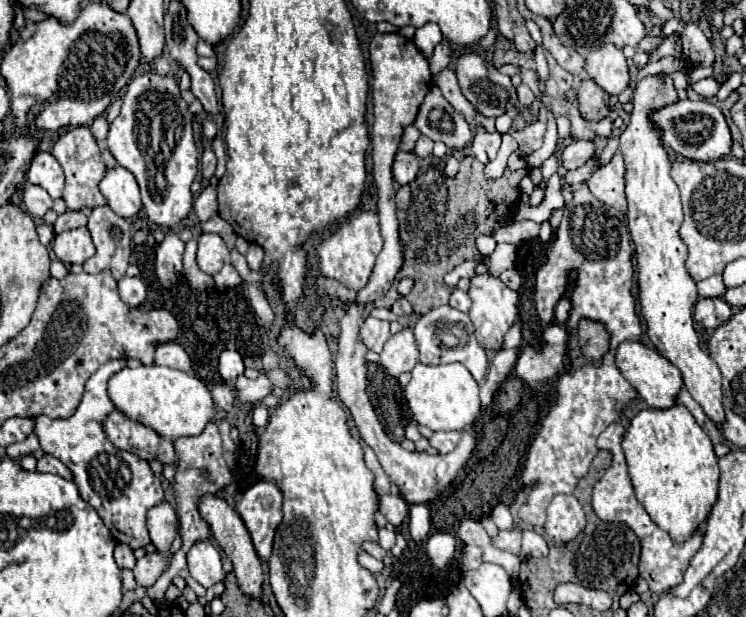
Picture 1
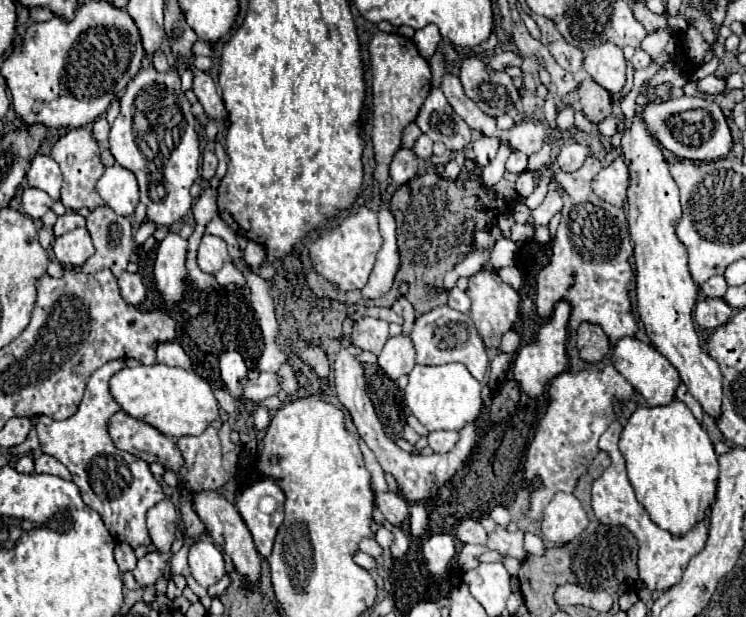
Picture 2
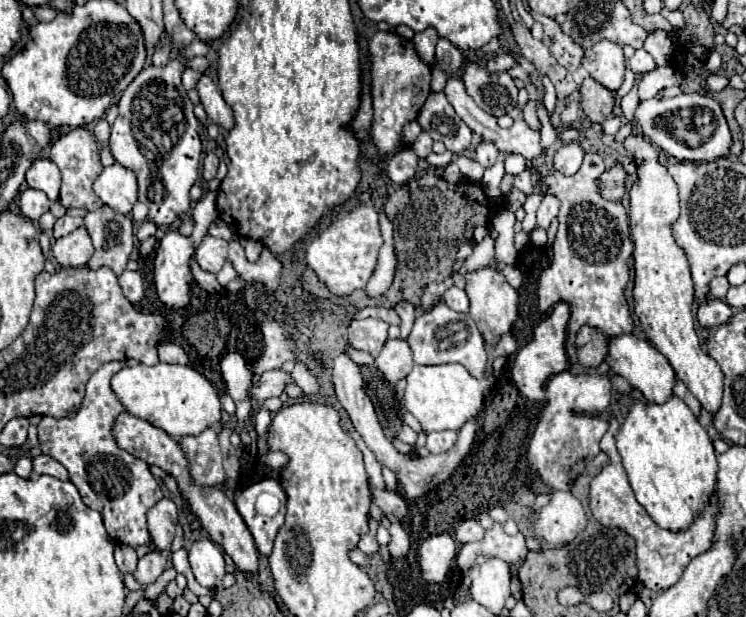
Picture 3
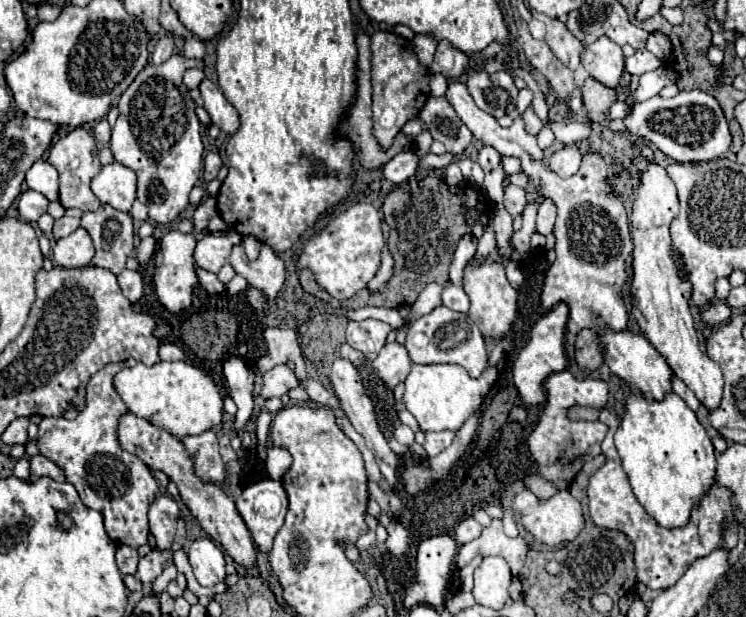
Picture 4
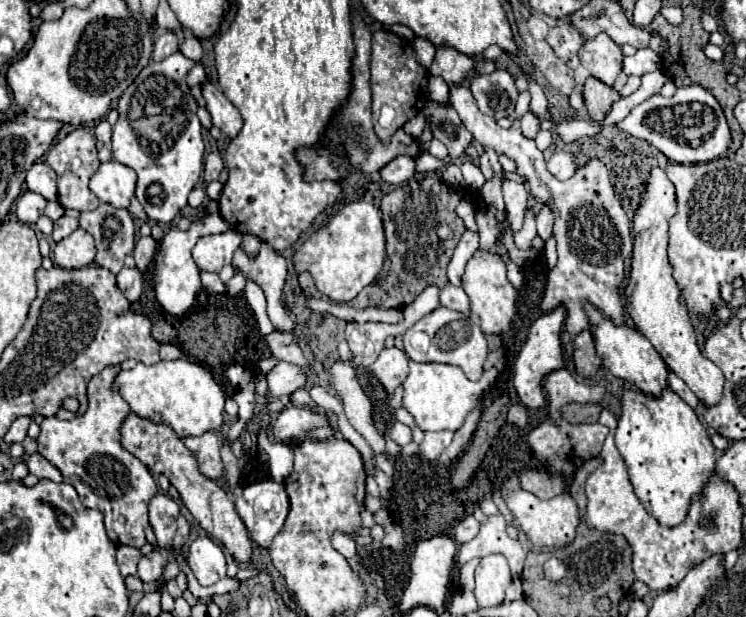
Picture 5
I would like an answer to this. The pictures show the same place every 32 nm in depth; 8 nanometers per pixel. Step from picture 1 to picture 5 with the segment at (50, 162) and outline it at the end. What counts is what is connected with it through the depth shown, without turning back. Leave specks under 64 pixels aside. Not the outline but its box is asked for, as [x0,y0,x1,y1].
[26,160,58,200]

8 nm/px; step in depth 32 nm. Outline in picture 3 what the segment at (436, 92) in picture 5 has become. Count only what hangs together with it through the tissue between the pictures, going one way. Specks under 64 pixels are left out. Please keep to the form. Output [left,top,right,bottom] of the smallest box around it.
[430,68,448,92]

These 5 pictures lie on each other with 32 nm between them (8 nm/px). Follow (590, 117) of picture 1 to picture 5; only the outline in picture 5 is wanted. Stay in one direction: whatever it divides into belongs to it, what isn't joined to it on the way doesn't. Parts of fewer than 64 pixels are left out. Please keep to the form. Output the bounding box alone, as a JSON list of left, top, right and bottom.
[584,78,620,120]

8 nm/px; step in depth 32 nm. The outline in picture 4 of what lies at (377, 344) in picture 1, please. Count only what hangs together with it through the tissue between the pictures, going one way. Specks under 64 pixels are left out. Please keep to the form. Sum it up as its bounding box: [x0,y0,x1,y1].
[346,320,392,364]

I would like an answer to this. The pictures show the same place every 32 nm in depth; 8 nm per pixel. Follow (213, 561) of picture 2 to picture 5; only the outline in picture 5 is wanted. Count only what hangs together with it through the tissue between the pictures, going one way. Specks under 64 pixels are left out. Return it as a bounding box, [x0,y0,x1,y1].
[186,536,226,586]

